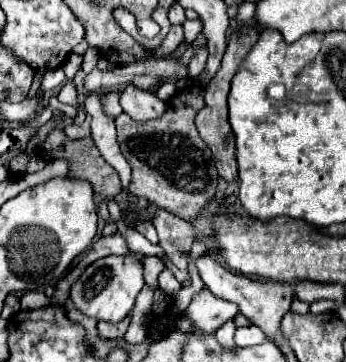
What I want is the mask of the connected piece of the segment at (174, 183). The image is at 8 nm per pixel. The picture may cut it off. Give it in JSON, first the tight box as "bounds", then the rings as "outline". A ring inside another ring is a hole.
{"bounds":[115,83,219,221],"outline":[[[189,83],[175,91],[175,95],[167,101],[167,111],[153,121],[133,121],[127,113],[121,113],[115,119],[117,139],[133,169],[129,191],[185,221],[193,221],[201,215],[215,197],[219,183],[211,149],[199,137],[195,127],[195,115],[203,107],[203,87]]]}

